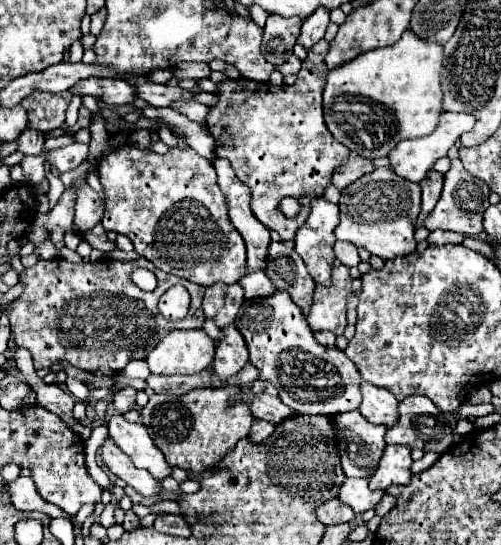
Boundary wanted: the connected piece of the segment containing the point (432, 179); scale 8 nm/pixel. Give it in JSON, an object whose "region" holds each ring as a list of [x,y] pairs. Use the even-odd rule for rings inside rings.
{"region":[[[430,169],[426,179],[420,181],[420,187],[422,187],[422,211],[416,219],[416,223],[424,223],[424,219],[428,217],[428,213],[436,207],[438,199],[440,199],[440,193],[442,193],[442,179],[444,175]]]}

